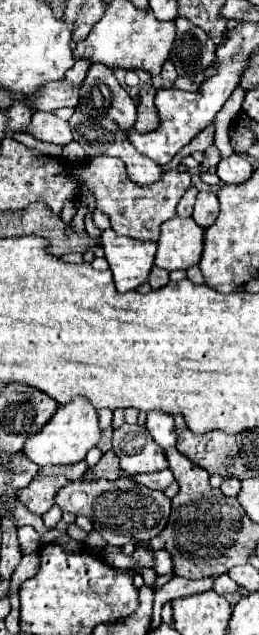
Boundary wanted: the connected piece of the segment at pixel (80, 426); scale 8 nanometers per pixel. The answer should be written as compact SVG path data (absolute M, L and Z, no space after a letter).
M75 397L67 405L59 407L51 417L51 421L35 437L27 439L23 453L41 467L77 463L77 461L83 461L85 453L97 445L99 437L101 437L101 429L99 429L97 409L85 397Z

